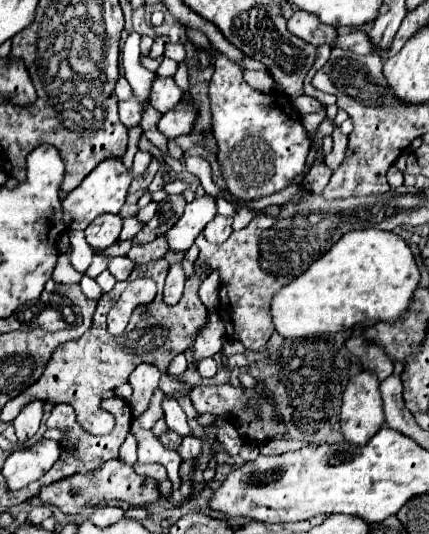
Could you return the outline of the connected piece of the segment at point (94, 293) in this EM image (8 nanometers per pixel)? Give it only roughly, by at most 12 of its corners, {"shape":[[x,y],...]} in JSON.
{"shape":[[85,274],[81,288],[89,298],[99,300],[103,296],[95,278]]}

